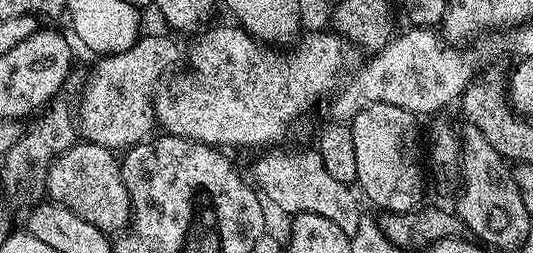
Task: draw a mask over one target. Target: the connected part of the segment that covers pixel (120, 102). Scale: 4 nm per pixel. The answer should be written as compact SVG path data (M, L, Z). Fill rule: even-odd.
M163 34L140 37L138 42L120 54L109 54L98 59L99 67L91 74L83 99L77 102L77 125L84 139L106 150L126 151L152 137L157 126L153 95L159 77L181 58L179 46Z

